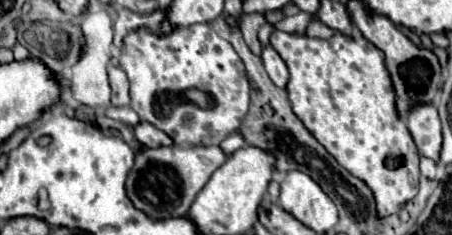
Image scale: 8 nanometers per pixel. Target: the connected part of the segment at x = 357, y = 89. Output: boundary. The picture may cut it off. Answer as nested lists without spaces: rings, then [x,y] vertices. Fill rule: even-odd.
[[[275,29],[271,33],[271,47],[285,61],[291,77],[287,83],[287,95],[295,115],[315,135],[315,139],[343,165],[351,175],[365,181],[377,201],[381,217],[391,215],[417,195],[419,185],[419,151],[409,135],[405,121],[397,115],[395,93],[391,87],[389,71],[383,61],[383,53],[369,43],[363,35],[347,37],[335,33],[331,39],[311,39],[307,35],[291,35]]]

